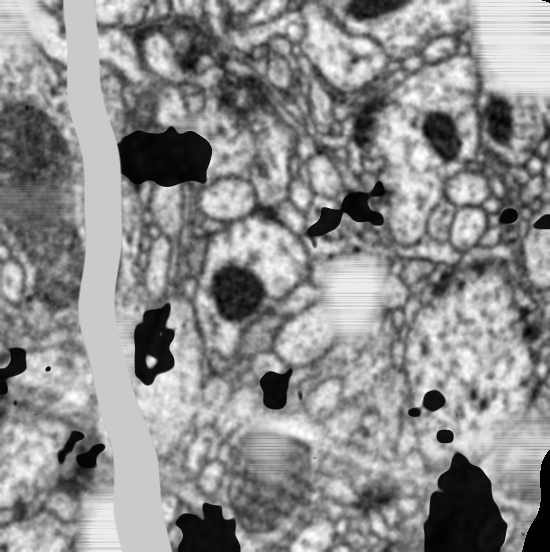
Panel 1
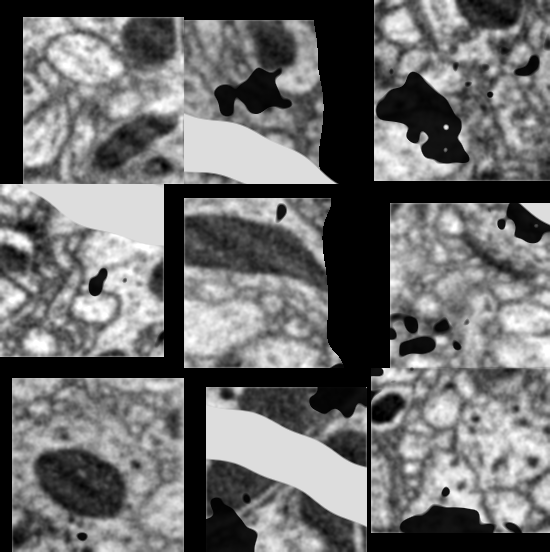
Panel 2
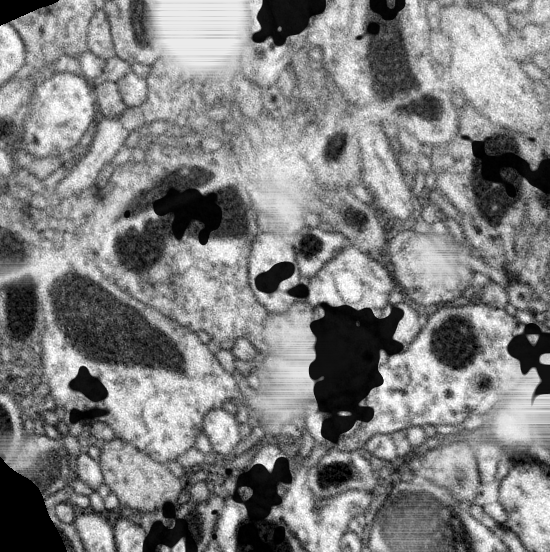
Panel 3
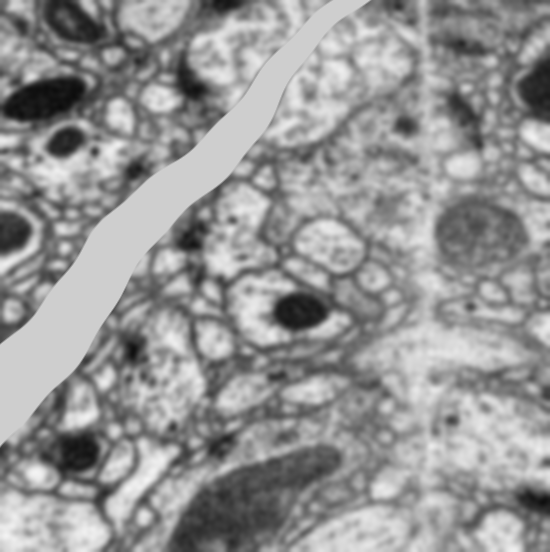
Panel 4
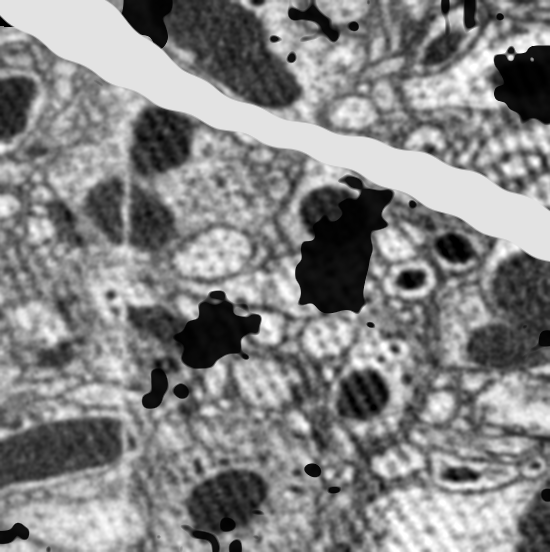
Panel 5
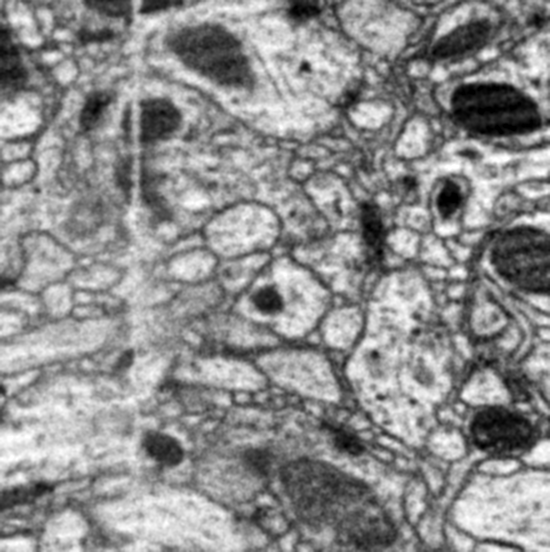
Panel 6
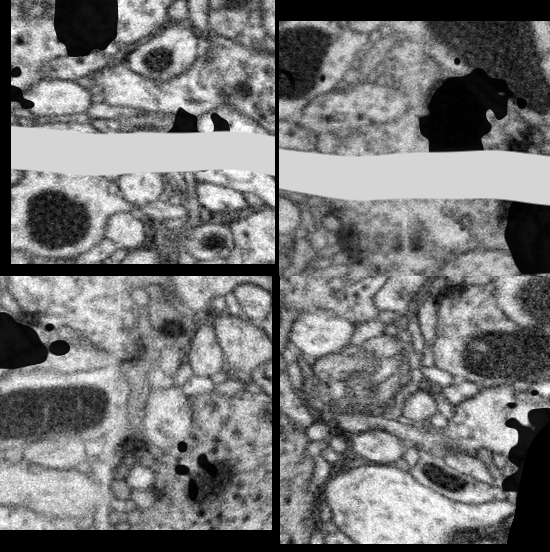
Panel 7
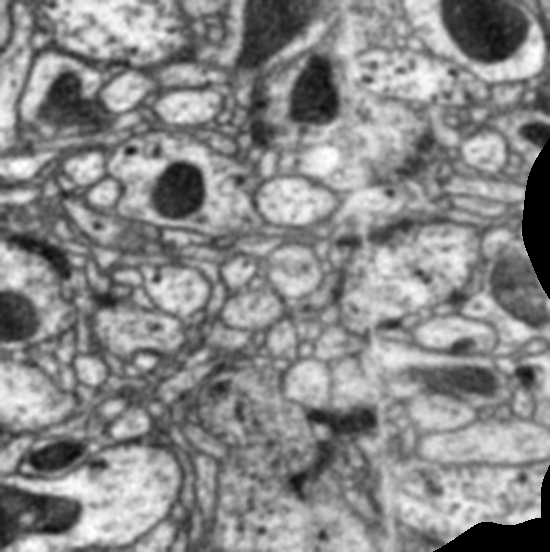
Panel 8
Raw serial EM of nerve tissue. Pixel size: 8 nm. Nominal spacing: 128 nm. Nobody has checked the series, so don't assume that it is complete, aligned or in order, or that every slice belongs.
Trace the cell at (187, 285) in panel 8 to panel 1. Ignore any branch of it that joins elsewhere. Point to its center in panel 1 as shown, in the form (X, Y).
(229, 199)

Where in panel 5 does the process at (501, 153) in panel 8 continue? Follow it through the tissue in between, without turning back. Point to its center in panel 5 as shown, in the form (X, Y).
(3, 205)

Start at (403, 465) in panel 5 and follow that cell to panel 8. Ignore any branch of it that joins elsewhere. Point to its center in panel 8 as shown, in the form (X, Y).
(135, 424)

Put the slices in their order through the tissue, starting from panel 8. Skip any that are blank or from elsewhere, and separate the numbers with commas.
8, 7, 5, 2, 3, 6, 4, 1

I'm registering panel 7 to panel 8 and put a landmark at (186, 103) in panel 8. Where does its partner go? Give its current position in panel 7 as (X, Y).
(37, 95)

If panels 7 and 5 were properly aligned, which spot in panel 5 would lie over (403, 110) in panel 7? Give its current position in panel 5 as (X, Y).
(113, 140)

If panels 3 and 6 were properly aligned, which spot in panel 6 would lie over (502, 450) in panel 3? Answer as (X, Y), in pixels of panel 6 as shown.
(496, 368)

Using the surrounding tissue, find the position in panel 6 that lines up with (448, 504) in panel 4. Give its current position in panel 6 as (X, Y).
(114, 492)

